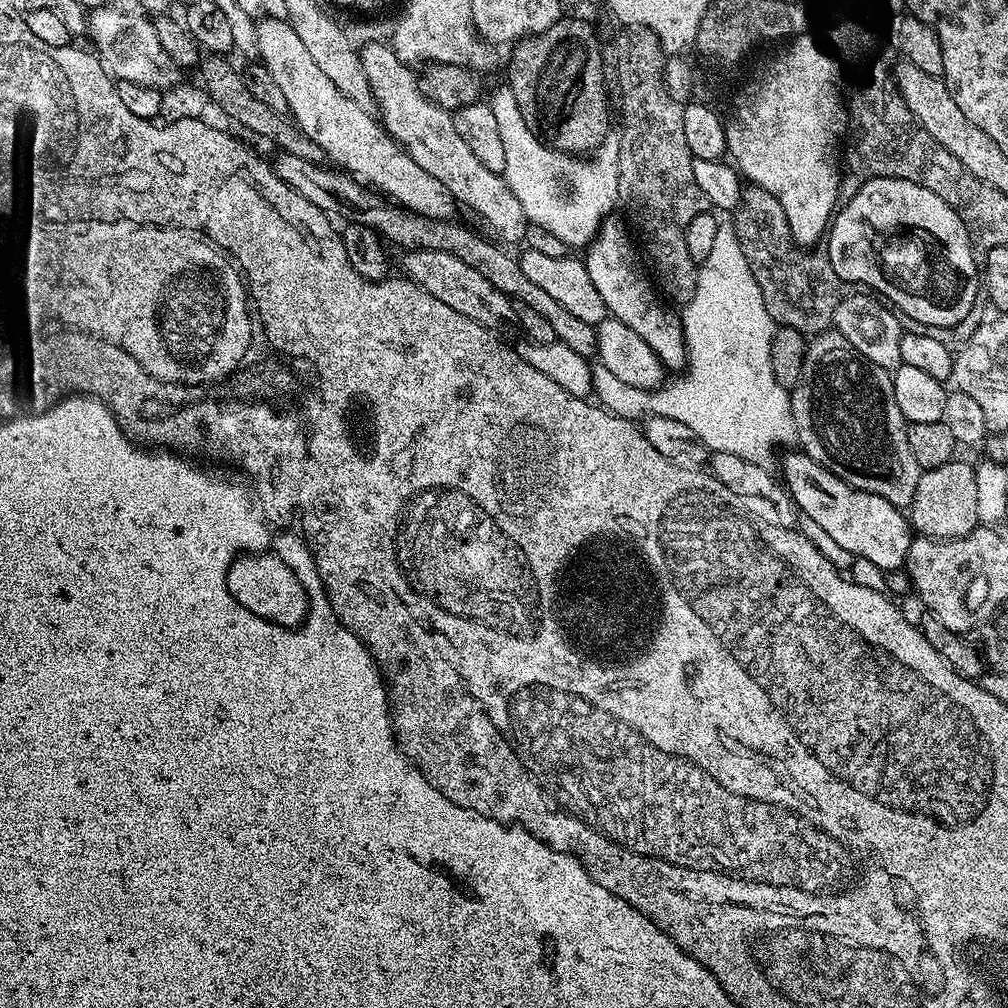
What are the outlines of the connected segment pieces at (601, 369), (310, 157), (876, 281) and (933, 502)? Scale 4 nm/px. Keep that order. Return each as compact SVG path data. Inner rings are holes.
M721 221L718 234L714 236L714 245L699 265L696 289L682 308L682 323L684 345L688 348L684 380L659 390L636 391L634 386L620 382L615 374L606 370L606 366L597 363L592 369L595 399L609 412L633 422L643 421L646 414L649 417L677 419L693 431L709 453L738 454L738 458L746 458L746 462L771 465L772 451L779 444L797 443L792 398L789 389L781 386L778 378L774 378L774 366L770 366L774 325L766 310L766 302L762 302L762 290L759 290L745 252L738 242L736 227L731 221Z
M220 54L205 55L198 65L199 72L201 78L204 79L202 88L206 91L209 101L213 105L217 104L234 123L241 124L246 131L253 132L264 140L273 140L279 151L294 154L294 158L302 158L317 166L325 163L324 151L318 146L318 142L314 142L302 129L297 128L284 112L270 110L266 102L254 98L254 94L250 94L250 89L246 87L241 69L235 68L228 58Z
M876 177L866 181L852 198L843 201L826 233L826 251L834 266L834 274L838 274L845 285L865 284L868 287L865 289L877 293L895 293L896 287L886 282L890 274L882 274L882 264L884 252L890 252L890 256L900 252L900 228L896 228L896 224L912 224L916 236L920 236L928 248L936 248L940 256L944 252L944 260L948 260L958 272L964 272L964 312L932 312L932 316L923 312L926 326L954 327L969 319L976 308L976 295L982 292L982 272L978 260L976 264L972 237L960 215L942 202L938 194L926 190L921 184L896 177ZM944 246L958 246L958 250L942 250Z
M953 458L942 466L921 471L910 505L910 523L919 535L931 536L934 540L953 540L970 534L981 523L976 469L960 459Z

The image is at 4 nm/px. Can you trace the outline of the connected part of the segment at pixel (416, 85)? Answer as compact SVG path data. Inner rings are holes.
M385 43L368 44L358 53L368 79L368 90L375 107L380 107L378 120L384 131L410 154L410 158L414 158L414 162L418 162L418 166L422 166L422 170L426 170L426 174L442 182L461 209L469 208L484 223L483 231L489 237L508 246L519 245L524 239L526 227L522 202L514 198L501 173L486 170L486 166L474 158L470 146L462 142L454 126L453 113L425 98L417 73L402 63Z

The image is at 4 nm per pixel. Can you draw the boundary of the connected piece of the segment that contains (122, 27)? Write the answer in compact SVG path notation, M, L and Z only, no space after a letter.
M93 8L88 12L87 35L92 36L95 51L117 81L141 84L157 90L171 89L182 76L181 69L162 50L155 23L147 15L131 16L120 8Z

